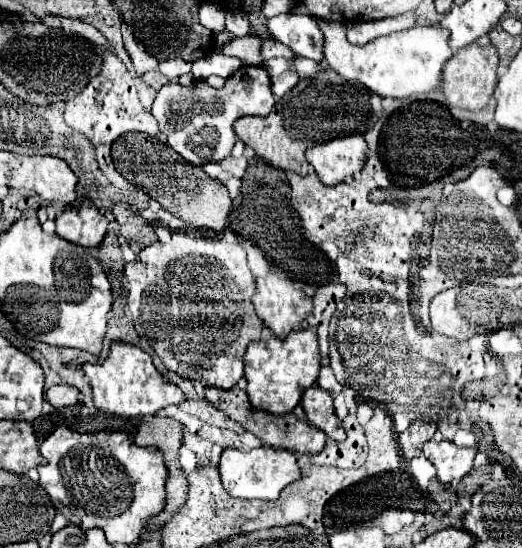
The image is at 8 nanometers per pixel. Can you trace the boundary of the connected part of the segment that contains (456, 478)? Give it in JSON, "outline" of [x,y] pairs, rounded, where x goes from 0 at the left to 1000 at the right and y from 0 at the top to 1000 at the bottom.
{"outline":[[[818,805],[807,816],[807,830],[814,830],[837,856],[837,874],[852,885],[879,881],[902,856],[906,856],[906,834],[910,819],[875,816],[864,805]]]}

